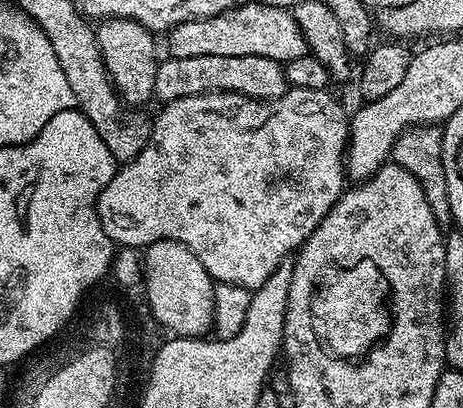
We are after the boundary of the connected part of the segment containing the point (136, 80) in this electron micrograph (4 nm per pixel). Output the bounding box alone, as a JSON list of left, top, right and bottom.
[96,17,160,107]

